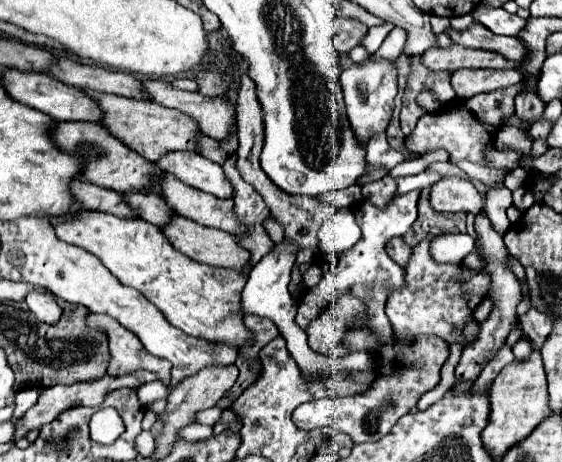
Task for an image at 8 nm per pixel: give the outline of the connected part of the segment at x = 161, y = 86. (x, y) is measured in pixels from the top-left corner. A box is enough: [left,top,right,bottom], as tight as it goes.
[142,80,236,140]

